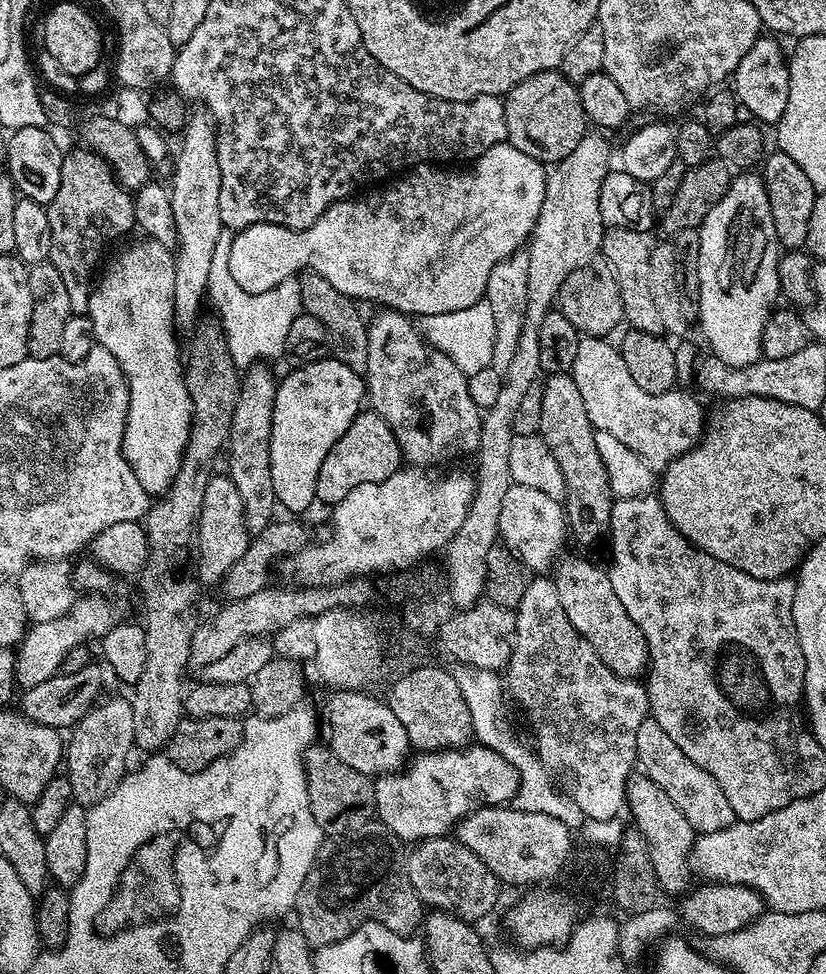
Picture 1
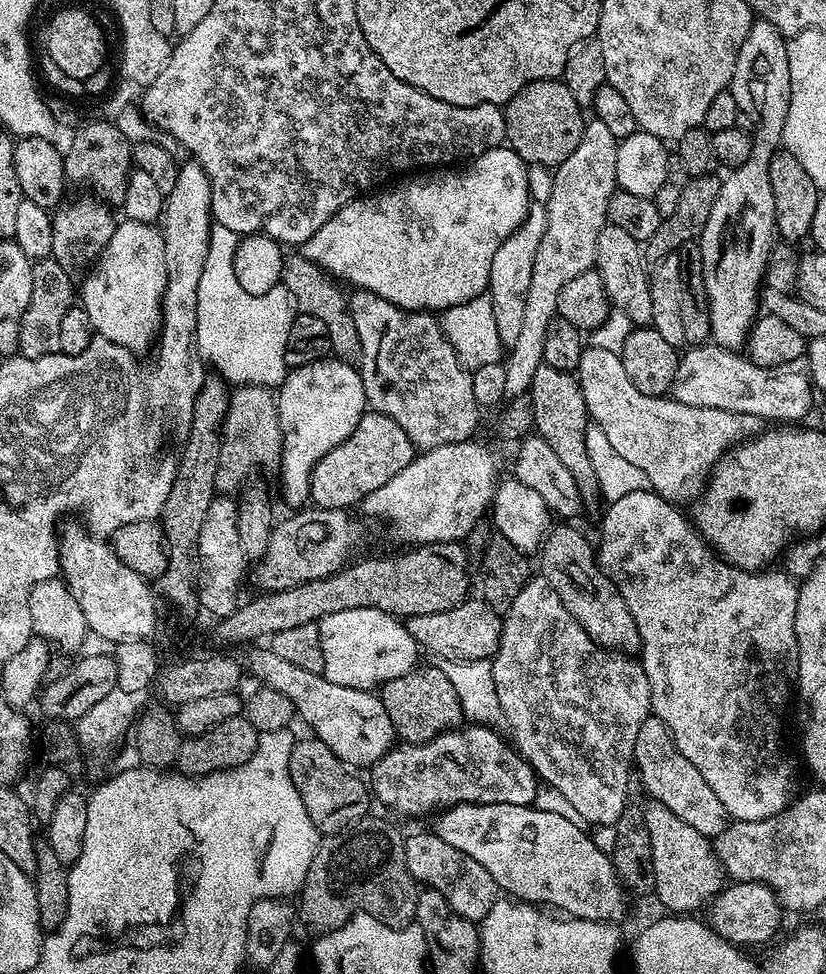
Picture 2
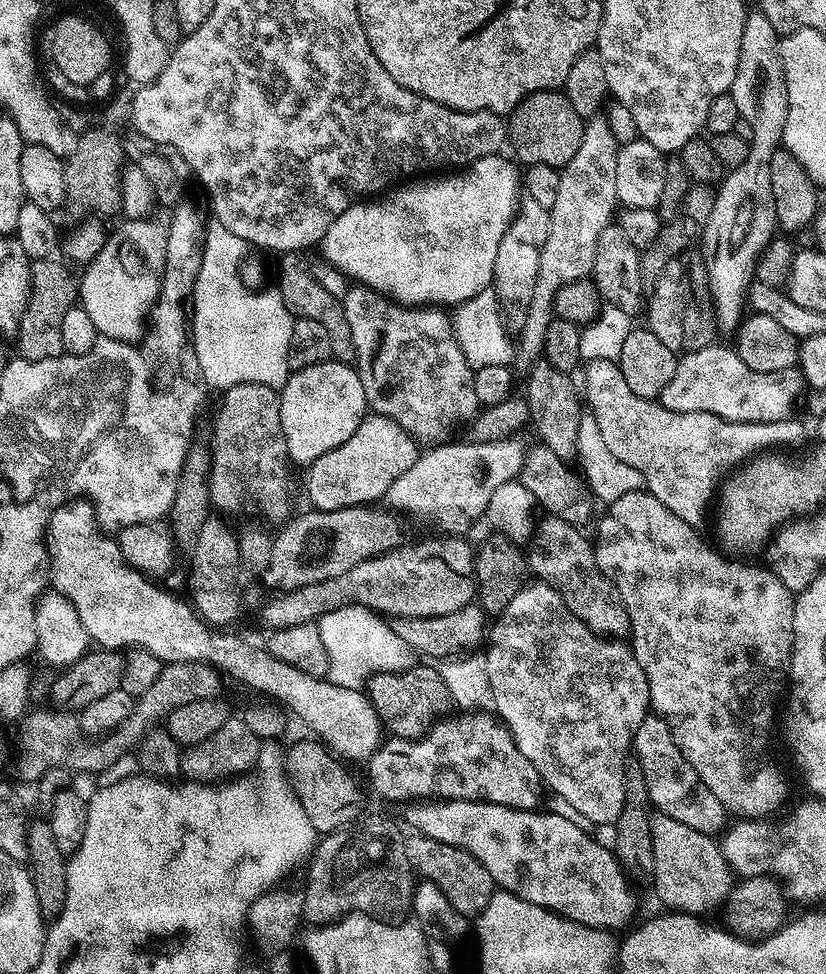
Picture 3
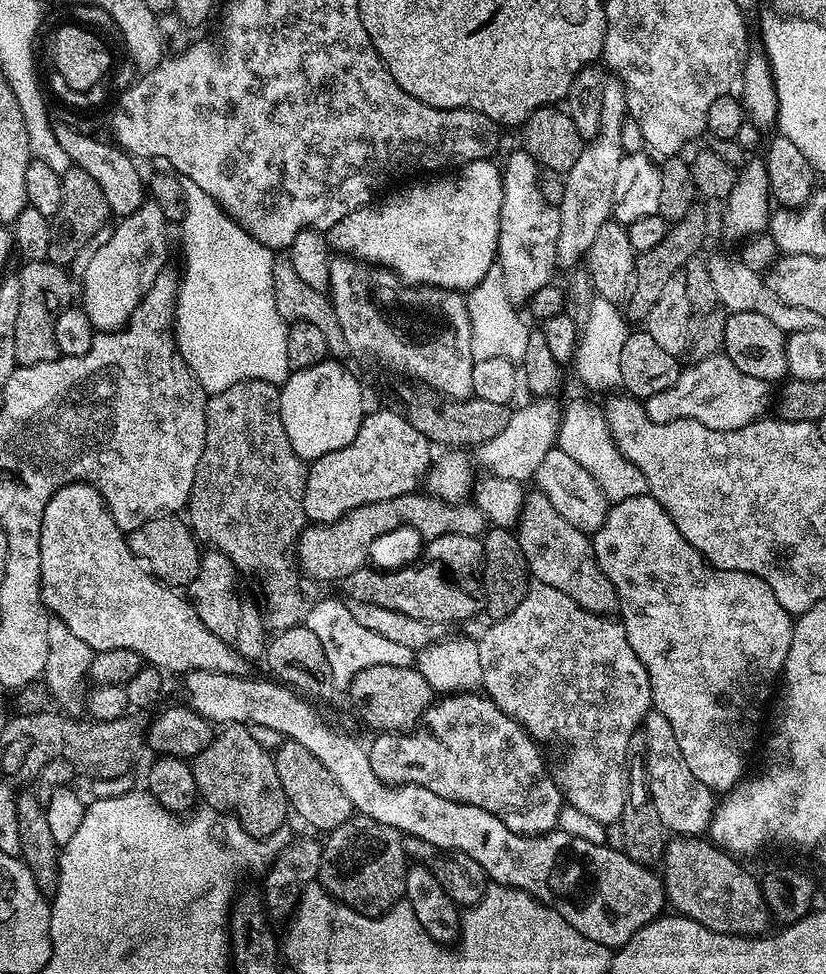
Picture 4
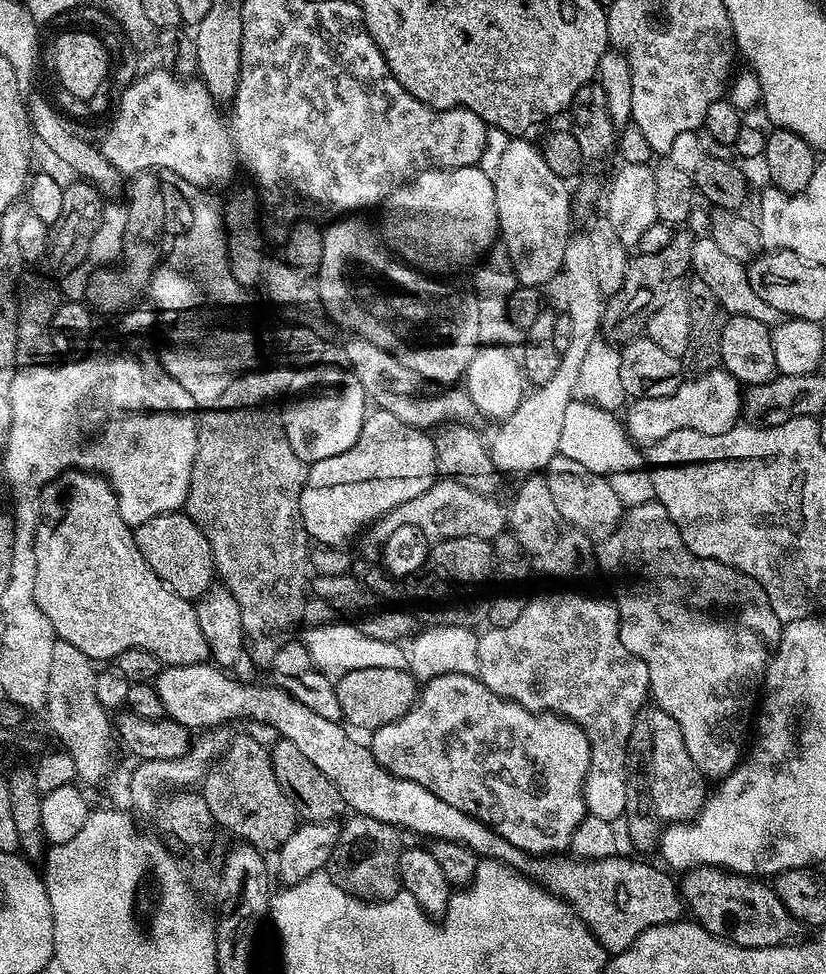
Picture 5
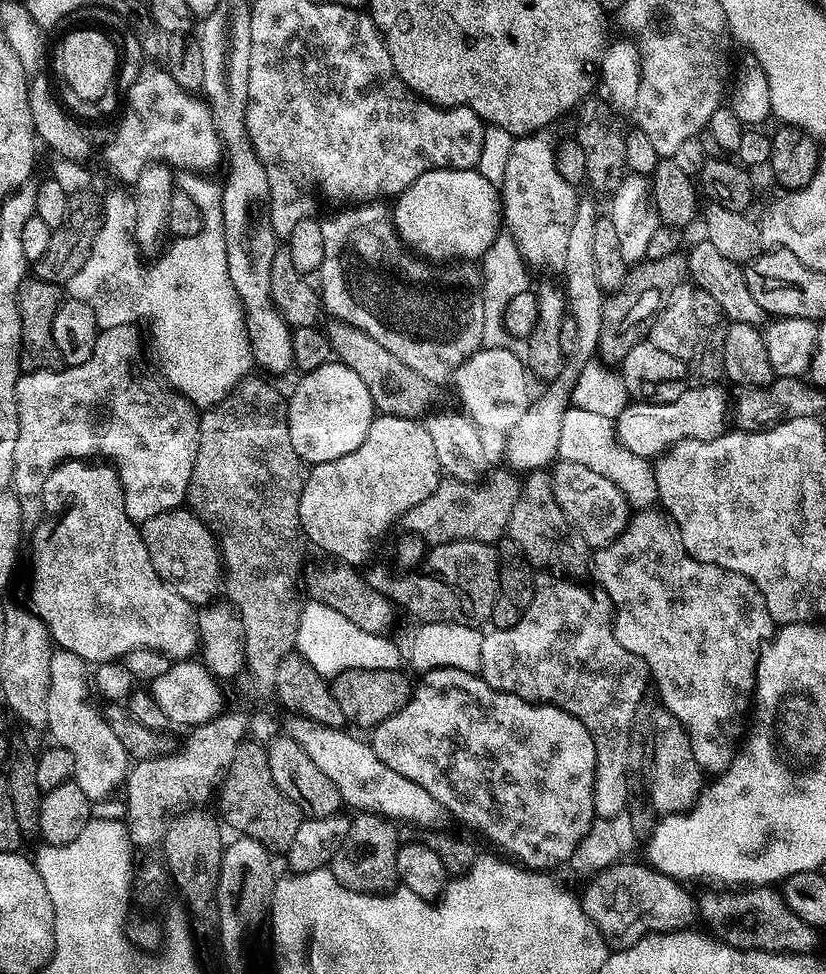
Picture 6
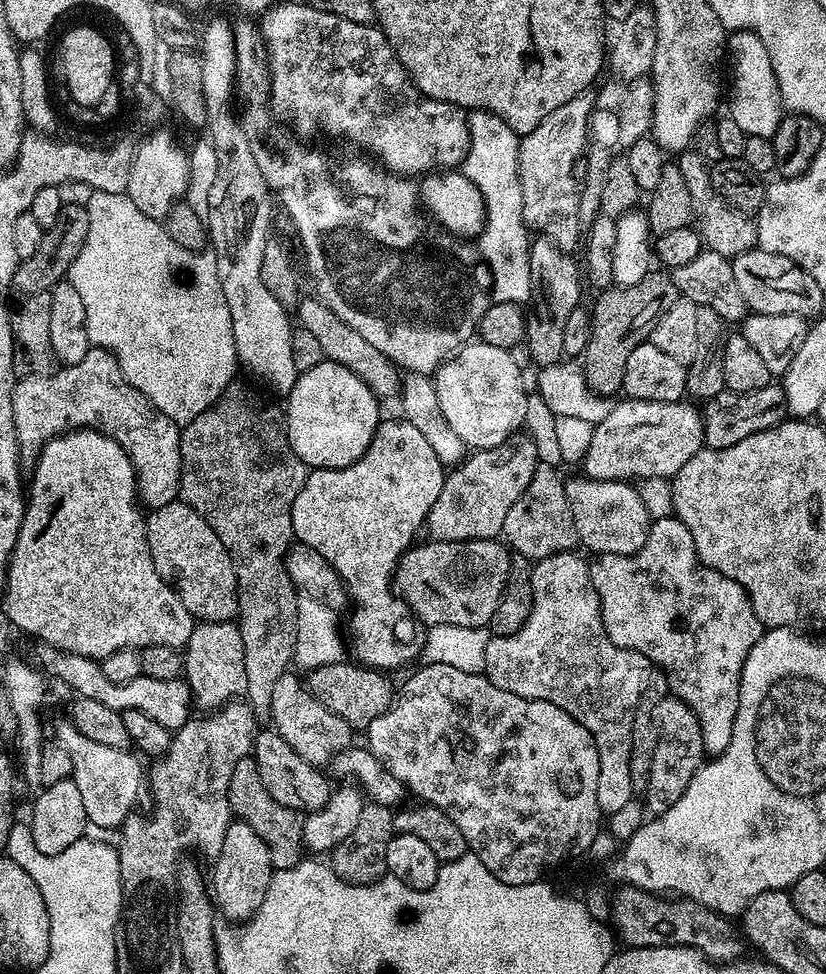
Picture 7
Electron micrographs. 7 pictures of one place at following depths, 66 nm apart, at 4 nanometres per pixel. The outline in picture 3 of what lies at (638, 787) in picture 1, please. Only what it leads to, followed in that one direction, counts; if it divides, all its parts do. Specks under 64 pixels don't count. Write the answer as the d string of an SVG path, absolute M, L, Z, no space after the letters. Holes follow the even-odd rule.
M663 814L653 815L654 870L650 883L656 887L656 896L665 909L704 918L709 915L707 912L729 903L734 892L734 873L726 862L723 847L706 832L690 830L690 826L682 826L682 822Z

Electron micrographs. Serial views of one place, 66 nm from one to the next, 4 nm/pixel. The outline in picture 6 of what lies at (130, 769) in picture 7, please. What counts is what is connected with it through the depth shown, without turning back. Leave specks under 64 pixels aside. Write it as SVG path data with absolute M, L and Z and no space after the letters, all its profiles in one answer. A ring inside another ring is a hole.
M56 648L50 658L49 698L47 707L47 735L52 735L51 743L57 748L70 750L74 754L74 779L78 786L82 786L82 794L93 802L104 800L116 787L125 783L130 767L130 757L126 750L122 750L122 742L110 731L98 708L88 701L88 688L90 692L90 665L88 661L78 658L65 648Z

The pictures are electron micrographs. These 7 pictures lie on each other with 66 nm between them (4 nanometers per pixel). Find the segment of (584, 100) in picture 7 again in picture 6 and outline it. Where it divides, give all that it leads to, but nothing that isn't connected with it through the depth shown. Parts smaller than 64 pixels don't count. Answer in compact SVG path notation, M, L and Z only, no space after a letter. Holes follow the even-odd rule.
M533 134L513 139L510 158L506 158L506 174L502 178L502 218L506 223L507 233L514 237L525 264L532 270L546 267L563 269L570 235L568 228L574 226L577 189L558 172L556 153L557 149L544 134Z

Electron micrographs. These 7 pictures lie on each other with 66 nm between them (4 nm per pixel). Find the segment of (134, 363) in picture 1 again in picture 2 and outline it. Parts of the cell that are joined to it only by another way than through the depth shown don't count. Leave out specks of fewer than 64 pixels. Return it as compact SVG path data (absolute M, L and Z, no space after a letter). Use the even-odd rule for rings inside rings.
M121 219L90 271L82 284L82 307L90 314L93 333L137 354L151 349L160 335L168 281L163 231L156 224Z

